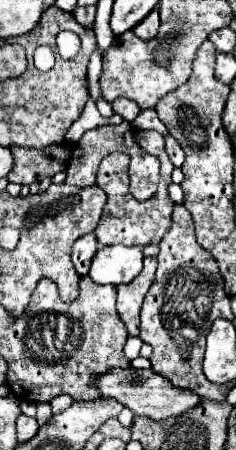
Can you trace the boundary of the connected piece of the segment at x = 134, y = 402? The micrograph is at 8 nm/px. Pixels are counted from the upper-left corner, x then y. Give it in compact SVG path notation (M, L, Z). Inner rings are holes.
M134 368L110 370L110 374L98 376L96 384L102 390L104 398L114 398L120 404L124 404L126 408L130 408L134 414L148 416L154 420L182 414L200 402L200 398L196 394L190 394L188 390L178 390L178 388L170 386L170 382L166 382L166 378L162 378L154 370L134 370Z

